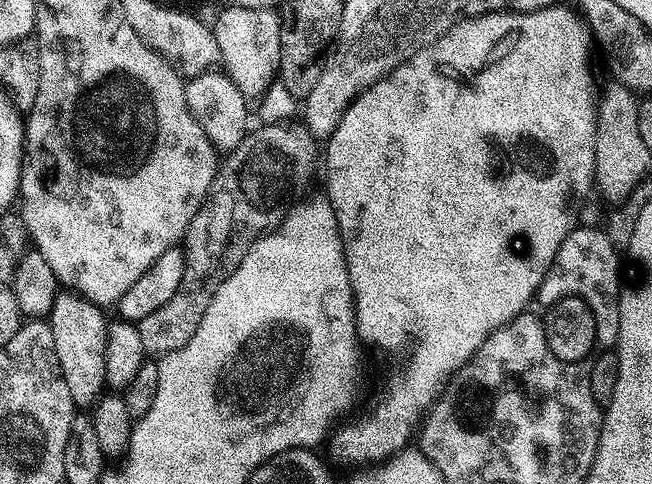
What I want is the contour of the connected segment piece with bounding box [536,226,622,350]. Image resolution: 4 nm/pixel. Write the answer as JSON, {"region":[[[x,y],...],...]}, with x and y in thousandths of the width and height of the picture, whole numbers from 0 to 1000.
{"region":[[[885,467],[862,500],[844,558],[836,566],[822,610],[836,636],[871,614],[897,620],[916,667],[914,709],[922,721],[939,723],[951,700],[951,537],[948,517],[936,500],[925,469],[896,471]]]}

